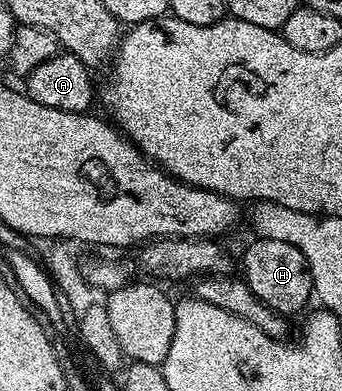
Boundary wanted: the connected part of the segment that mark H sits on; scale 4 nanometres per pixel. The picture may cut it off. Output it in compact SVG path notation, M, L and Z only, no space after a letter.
M256 237L243 250L243 272L241 278L252 290L257 300L263 301L269 308L284 316L292 316L298 310L307 306L307 301L312 301L312 278L309 264L300 249L283 240Z

